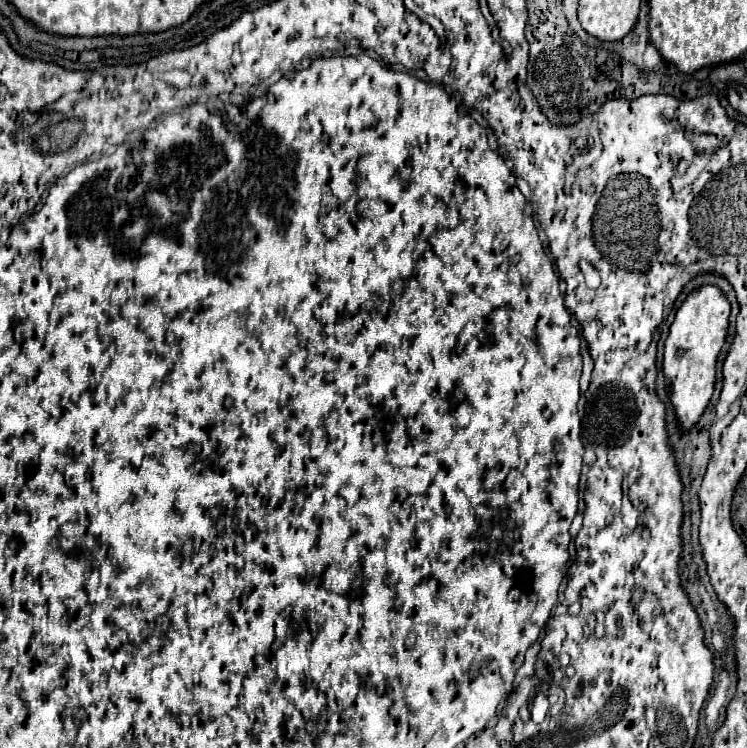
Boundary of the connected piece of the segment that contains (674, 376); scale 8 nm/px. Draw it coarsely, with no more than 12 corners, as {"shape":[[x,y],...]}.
{"shape":[[715,285],[675,313],[663,355],[683,429],[707,407],[731,303]]}

